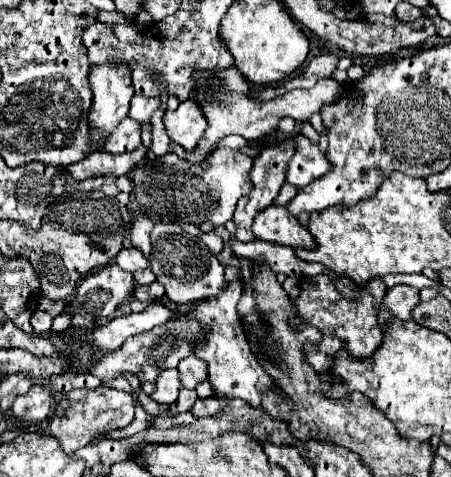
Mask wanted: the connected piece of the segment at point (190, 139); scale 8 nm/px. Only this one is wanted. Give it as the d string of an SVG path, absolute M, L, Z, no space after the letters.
M188 98L174 112L166 110L164 126L170 140L174 140L176 144L180 144L184 150L190 152L202 140L208 128L208 120L204 120L204 112L200 104Z

